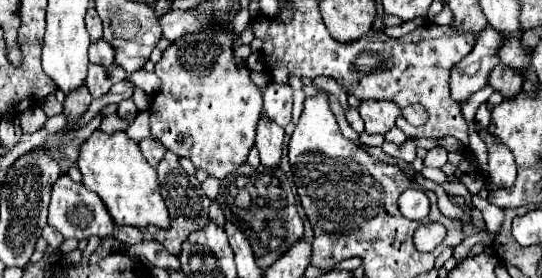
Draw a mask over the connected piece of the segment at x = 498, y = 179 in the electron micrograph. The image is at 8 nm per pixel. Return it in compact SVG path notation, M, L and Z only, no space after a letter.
M487 129L479 131L479 135L489 147L489 181L503 189L511 187L517 179L517 165L513 161L513 155Z

